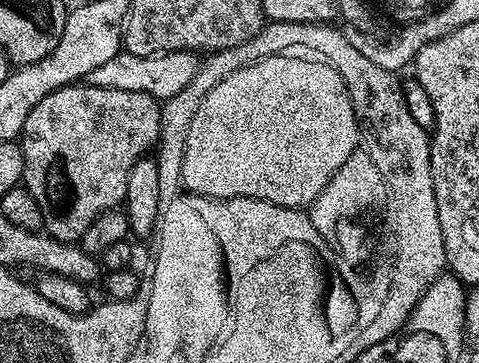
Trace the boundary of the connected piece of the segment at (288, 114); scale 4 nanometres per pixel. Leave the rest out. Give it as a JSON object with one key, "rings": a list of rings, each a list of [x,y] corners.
{"rings":[[[305,58],[256,61],[247,67],[239,67],[239,71],[231,71],[231,75],[222,79],[220,88],[237,89],[233,101],[241,106],[231,110],[225,125],[217,129],[218,90],[207,91],[199,103],[195,119],[191,119],[185,152],[181,154],[180,182],[194,197],[214,197],[217,201],[246,197],[304,210],[312,206],[335,171],[339,171],[359,147],[359,130],[347,87],[337,70],[320,59],[312,64],[306,64]]]}

